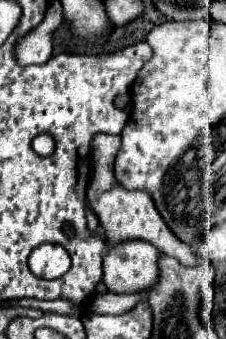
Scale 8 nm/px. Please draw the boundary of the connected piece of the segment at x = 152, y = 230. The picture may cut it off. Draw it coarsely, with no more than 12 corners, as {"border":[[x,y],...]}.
{"border":[[96,133],[86,199],[108,245],[132,239],[196,265],[144,191],[114,179],[120,135]]}

